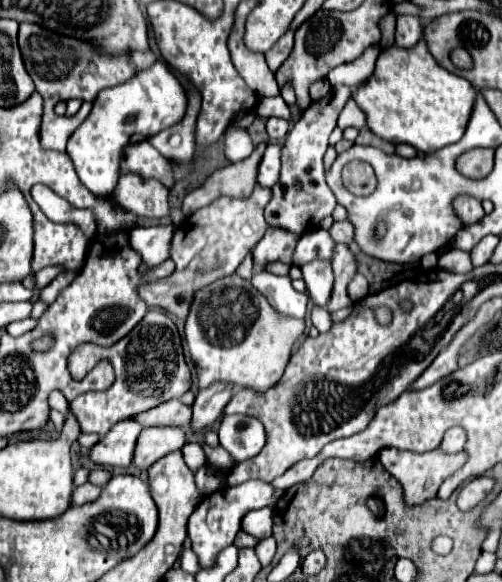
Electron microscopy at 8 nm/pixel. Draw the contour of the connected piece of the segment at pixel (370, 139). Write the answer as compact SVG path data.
M362 127L360 129L360 135L356 137L356 143L358 145L370 145L370 147L378 147L378 149L382 149L384 153L396 153L396 145L392 145L392 143L388 143L388 141L384 141L384 139L380 139L380 137L376 137L368 127Z

